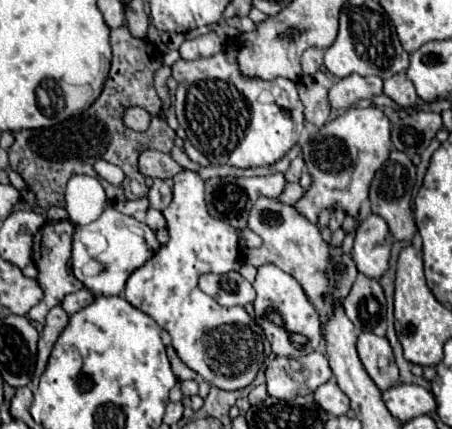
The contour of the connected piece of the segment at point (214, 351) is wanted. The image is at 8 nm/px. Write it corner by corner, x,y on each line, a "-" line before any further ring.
196,171
178,173
172,193
172,203
162,211
170,239
128,277
124,299
168,331
178,357
202,379
224,391
244,389
264,363
262,329
244,307
222,307
198,287
198,277
204,273
214,270
223,275
240,269
240,235
232,225
208,213
204,179

